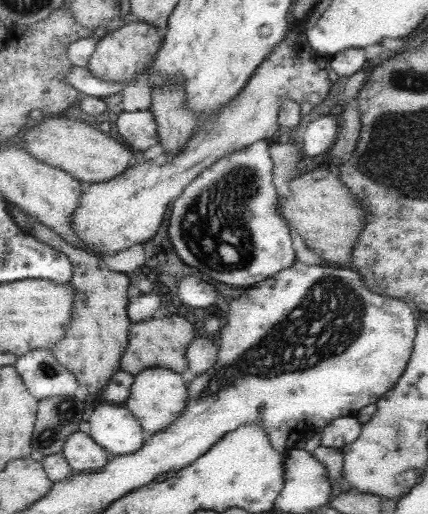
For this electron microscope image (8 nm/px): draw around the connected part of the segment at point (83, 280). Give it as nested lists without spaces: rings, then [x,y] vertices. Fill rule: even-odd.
[[[27,214],[27,219],[31,219],[35,238],[66,253],[74,268],[70,281],[75,291],[71,322],[64,339],[57,342],[52,353],[68,372],[75,375],[81,394],[99,395],[111,382],[111,375],[119,371],[120,355],[123,355],[127,347],[130,321],[126,317],[126,305],[130,301],[127,295],[130,276],[108,268],[100,257],[88,251],[68,245],[66,239],[44,225],[36,216]]]

